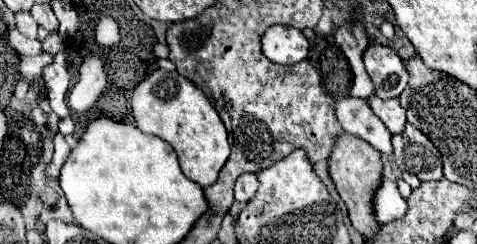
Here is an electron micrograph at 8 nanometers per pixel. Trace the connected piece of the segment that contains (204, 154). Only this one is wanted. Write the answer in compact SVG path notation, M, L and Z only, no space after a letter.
M154 71L148 79L136 85L132 93L132 113L136 127L142 133L156 135L174 147L182 173L188 179L200 183L202 187L208 187L216 181L220 169L230 157L228 133L216 109L190 79L182 77L176 71Z

